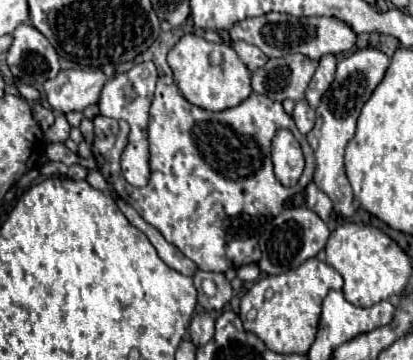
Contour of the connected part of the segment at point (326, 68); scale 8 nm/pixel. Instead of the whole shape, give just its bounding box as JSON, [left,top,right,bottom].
[305,56,337,108]

